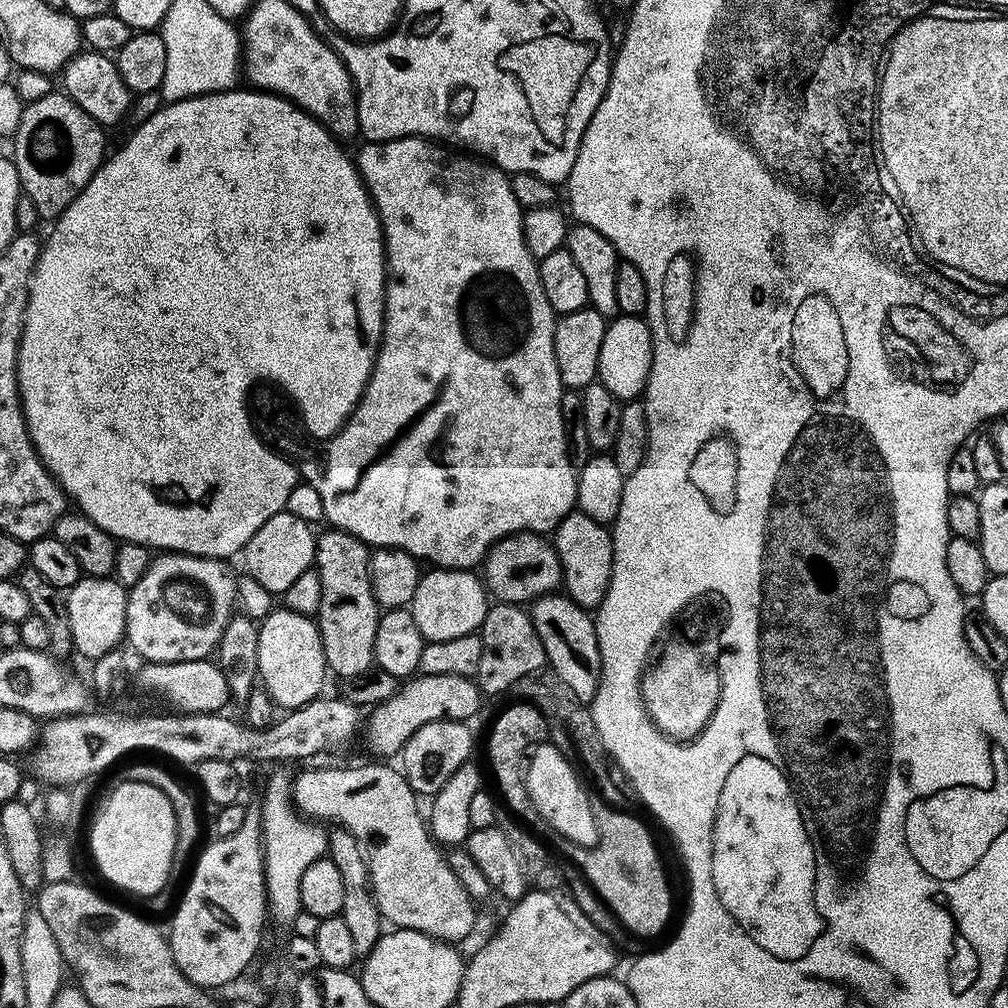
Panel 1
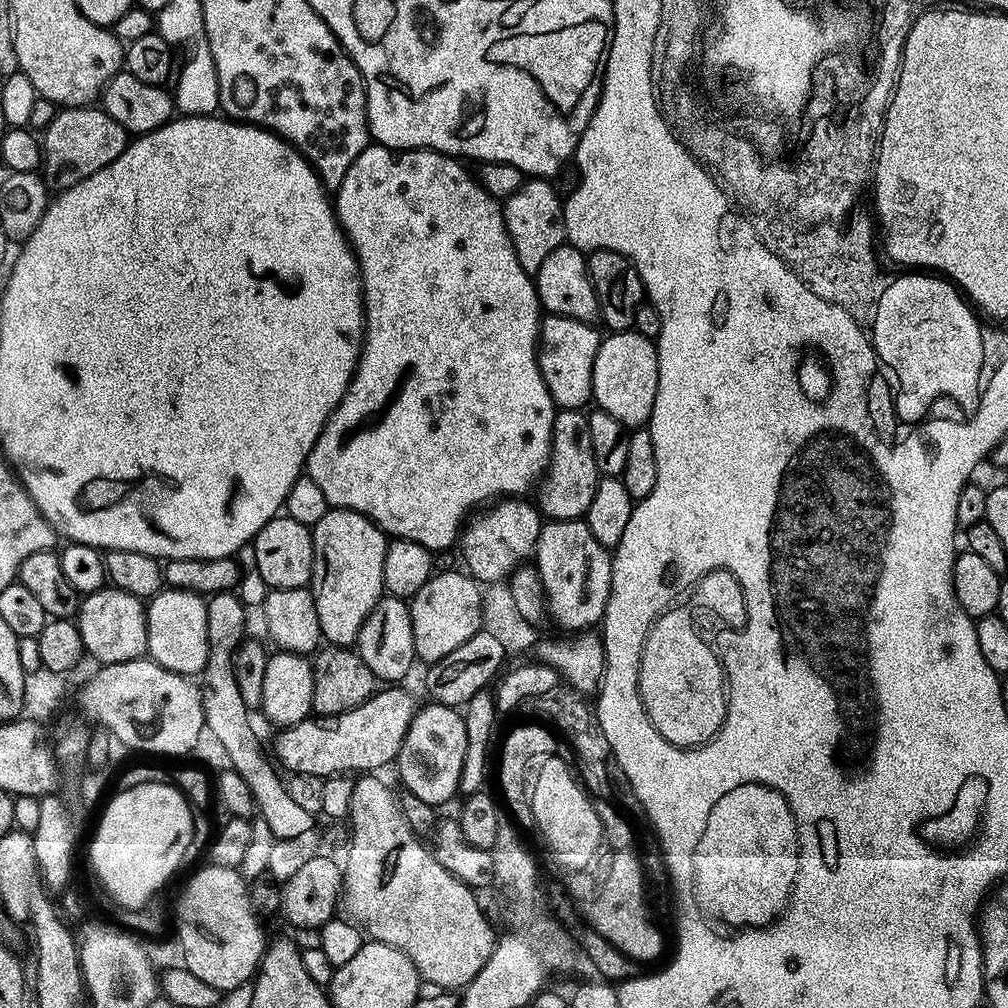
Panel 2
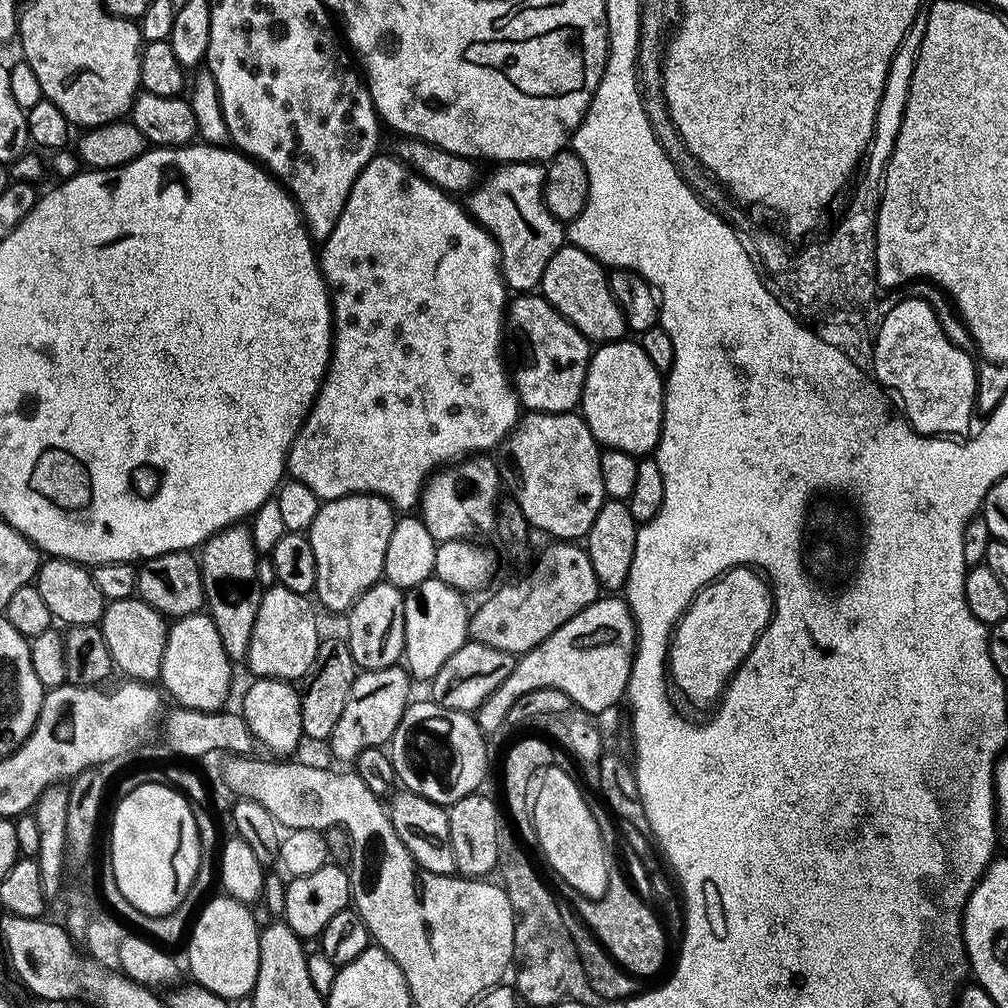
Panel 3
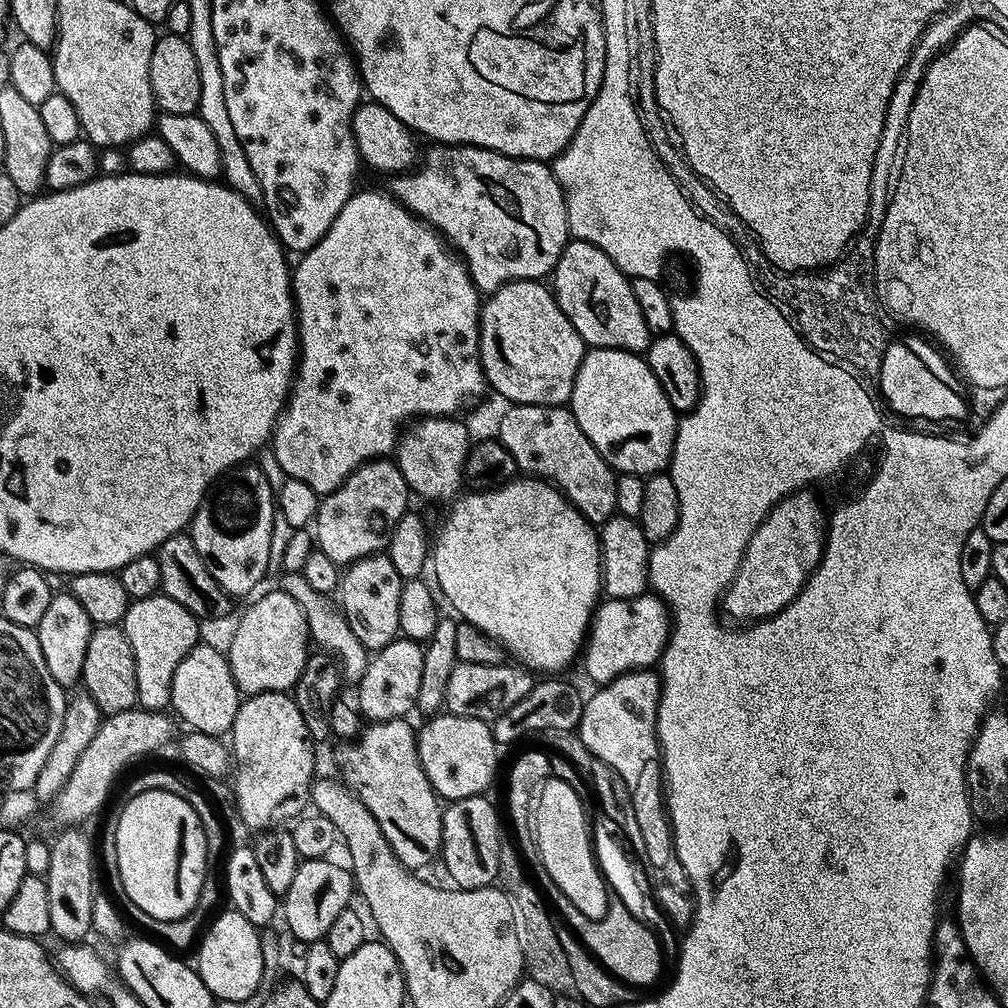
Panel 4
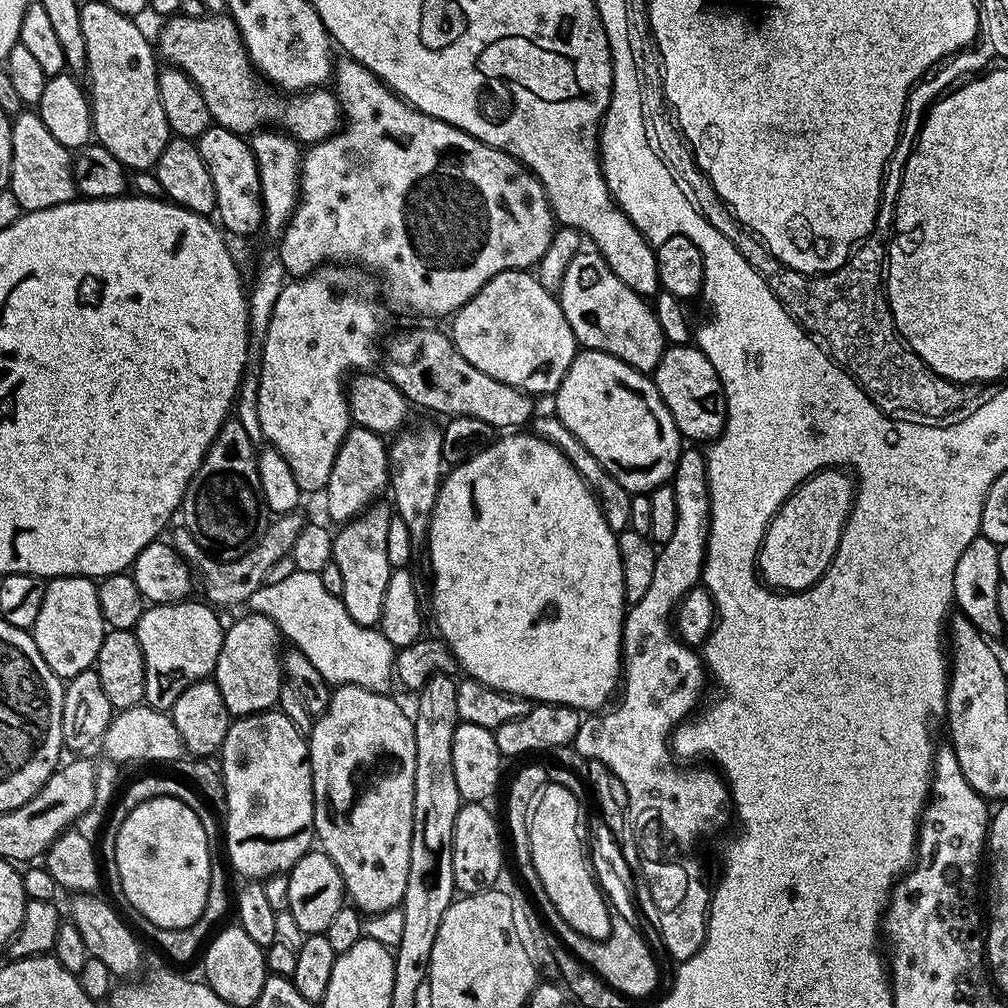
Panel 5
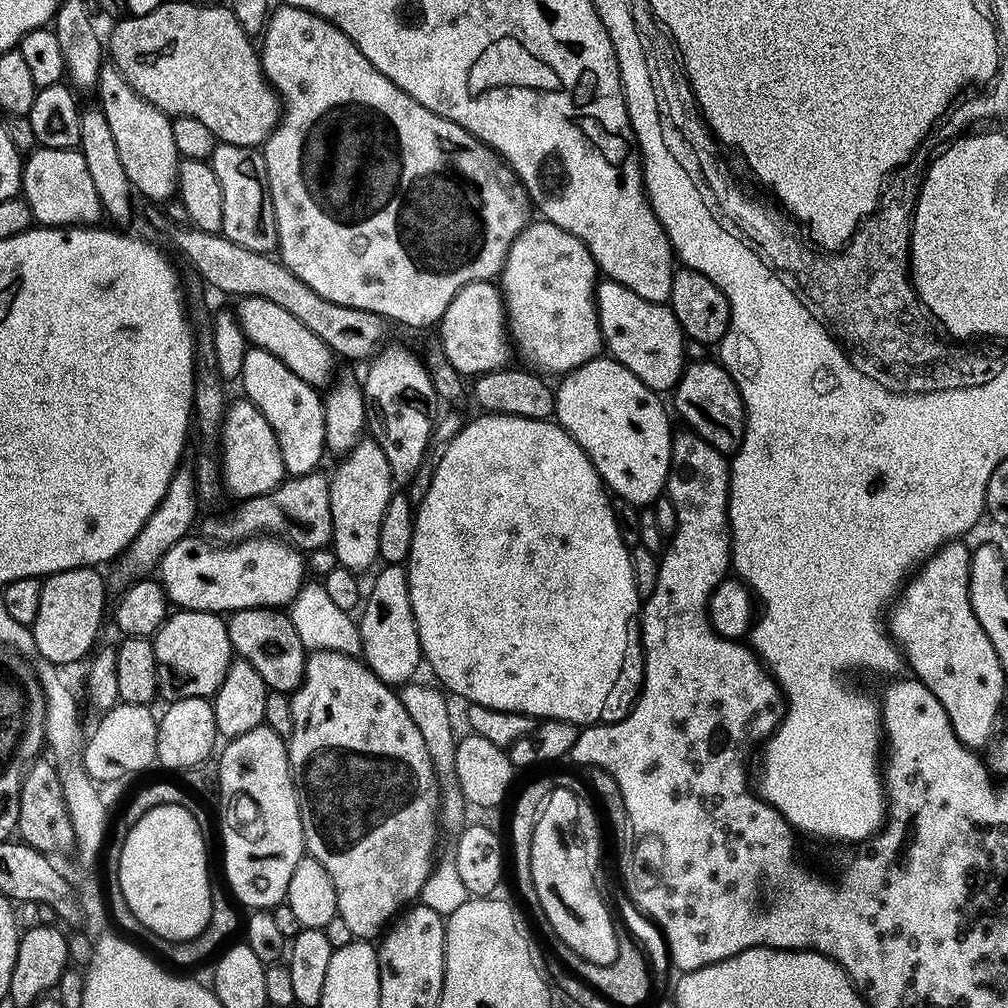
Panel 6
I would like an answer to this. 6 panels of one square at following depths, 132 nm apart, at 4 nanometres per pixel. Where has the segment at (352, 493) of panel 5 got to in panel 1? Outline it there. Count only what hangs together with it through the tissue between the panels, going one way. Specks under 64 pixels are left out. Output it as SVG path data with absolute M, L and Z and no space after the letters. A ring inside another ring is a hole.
M327 530L316 541L314 570L322 578L322 602L318 613L320 641L327 671L345 678L363 677L373 667L374 634L382 609L374 598L370 582L369 545L349 532Z

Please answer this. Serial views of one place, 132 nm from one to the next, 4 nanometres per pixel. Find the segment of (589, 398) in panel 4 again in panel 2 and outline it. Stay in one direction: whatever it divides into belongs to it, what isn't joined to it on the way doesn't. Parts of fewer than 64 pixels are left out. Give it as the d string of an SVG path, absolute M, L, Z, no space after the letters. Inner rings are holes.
M634 330L605 335L594 358L592 400L595 407L606 410L606 414L622 422L625 428L635 430L651 421L657 394L658 354L655 343Z

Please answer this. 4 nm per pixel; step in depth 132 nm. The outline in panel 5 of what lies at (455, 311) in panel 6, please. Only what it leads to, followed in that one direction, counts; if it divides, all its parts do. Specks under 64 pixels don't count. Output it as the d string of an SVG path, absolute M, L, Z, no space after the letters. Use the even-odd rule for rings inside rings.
M515 268L490 278L455 312L450 323L454 346L470 366L533 398L556 393L578 351L559 299L528 270Z

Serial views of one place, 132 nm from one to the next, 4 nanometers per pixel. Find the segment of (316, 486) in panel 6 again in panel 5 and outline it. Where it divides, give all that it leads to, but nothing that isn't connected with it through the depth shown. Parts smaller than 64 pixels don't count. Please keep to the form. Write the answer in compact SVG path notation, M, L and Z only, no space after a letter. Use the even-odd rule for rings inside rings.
M299 511L288 512L284 516L276 516L269 523L268 529L260 536L260 541L252 549L244 553L236 560L222 560L215 556L209 556L196 545L190 530L183 526L176 526L171 529L172 537L170 543L188 565L190 565L198 577L198 588L204 591L203 599L209 605L223 610L231 604L247 605L250 594L258 590L265 583L267 574L272 566L279 559L287 557L291 553L295 539L306 523L305 517L300 517ZM176 528L176 529L175 529Z

